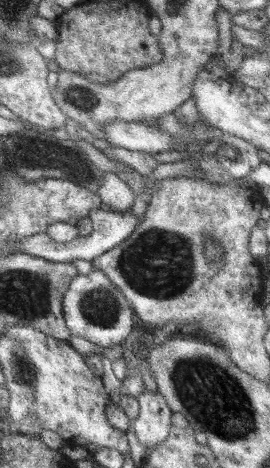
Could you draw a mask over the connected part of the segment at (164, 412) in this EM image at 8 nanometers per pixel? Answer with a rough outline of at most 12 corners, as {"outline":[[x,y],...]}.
{"outline":[[145,389],[132,420],[145,451],[168,438],[173,410],[157,390]]}

